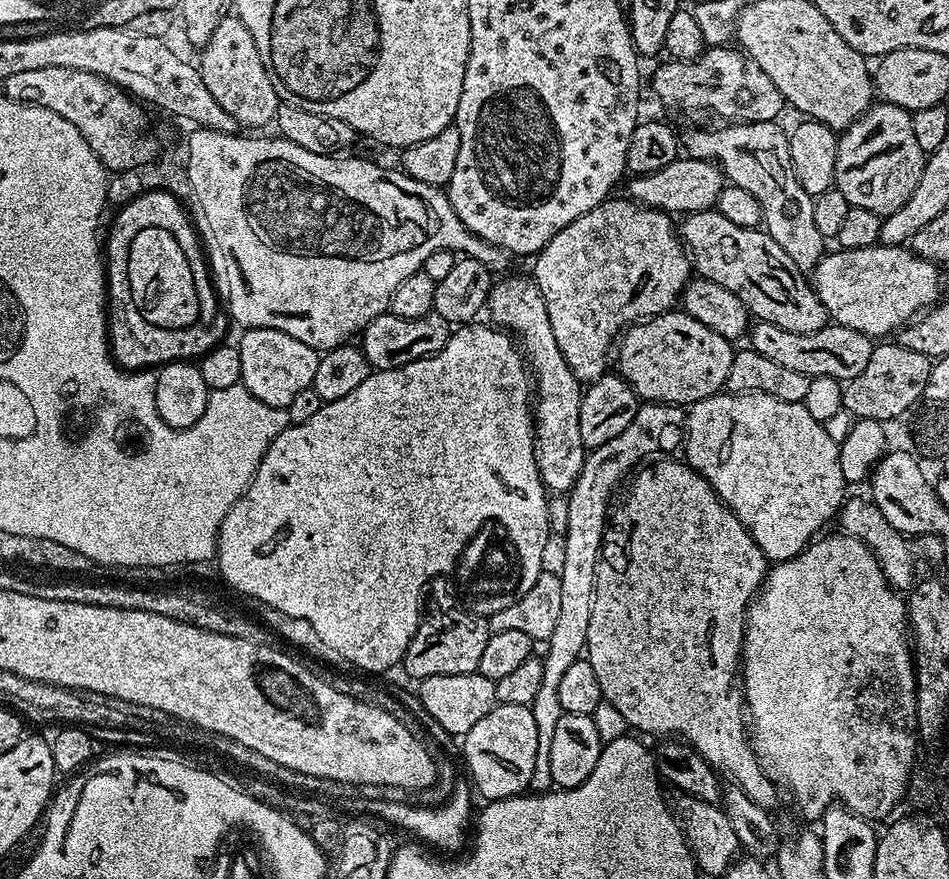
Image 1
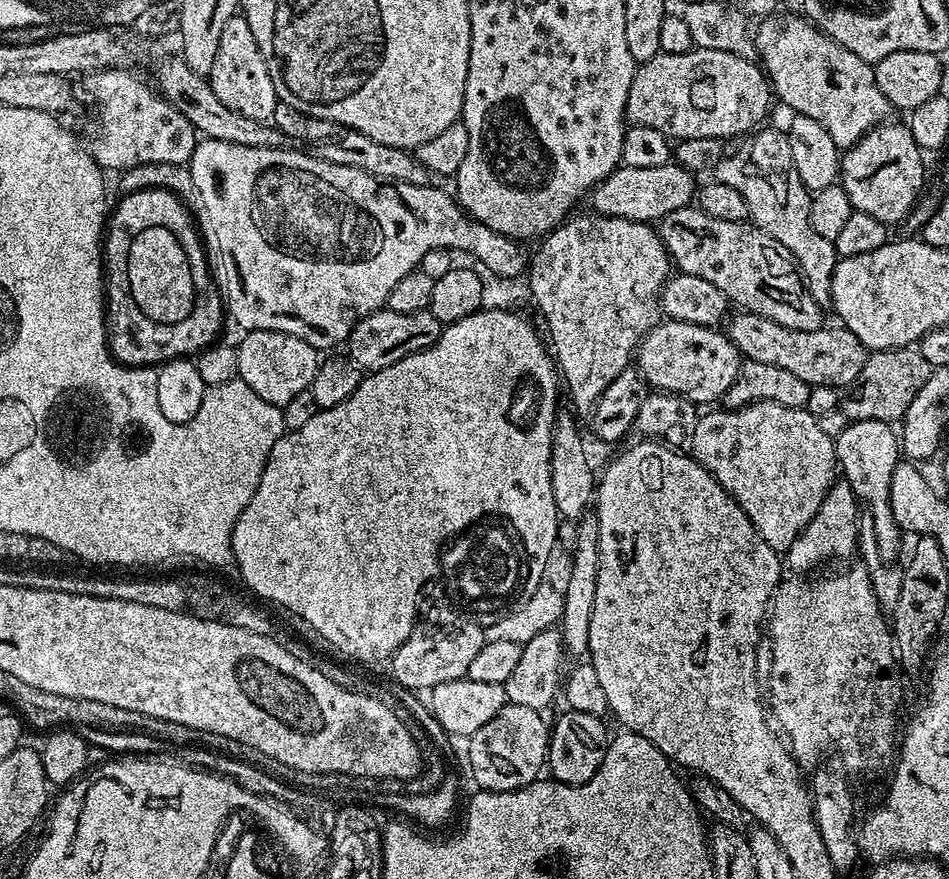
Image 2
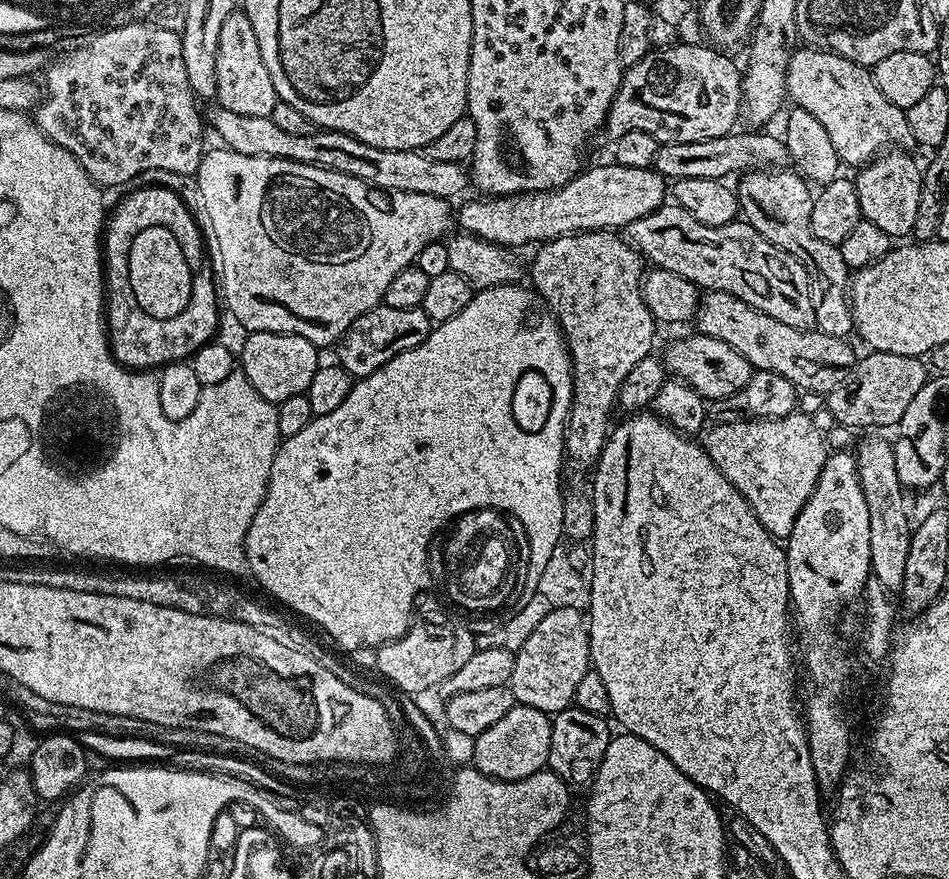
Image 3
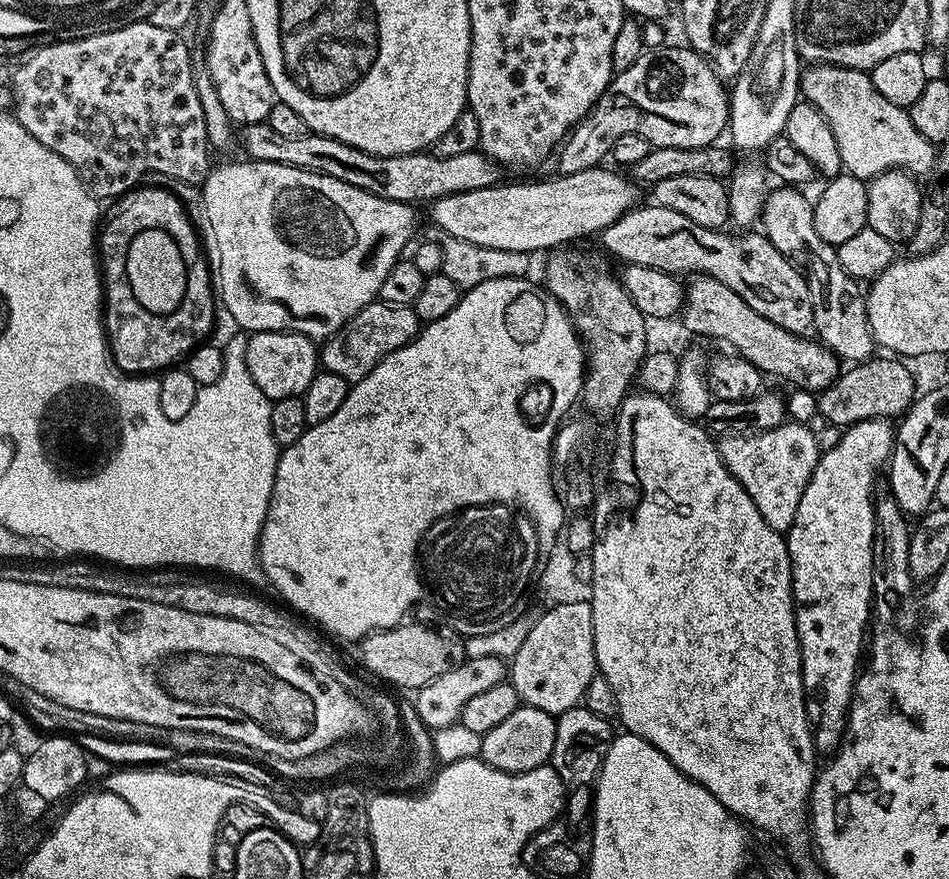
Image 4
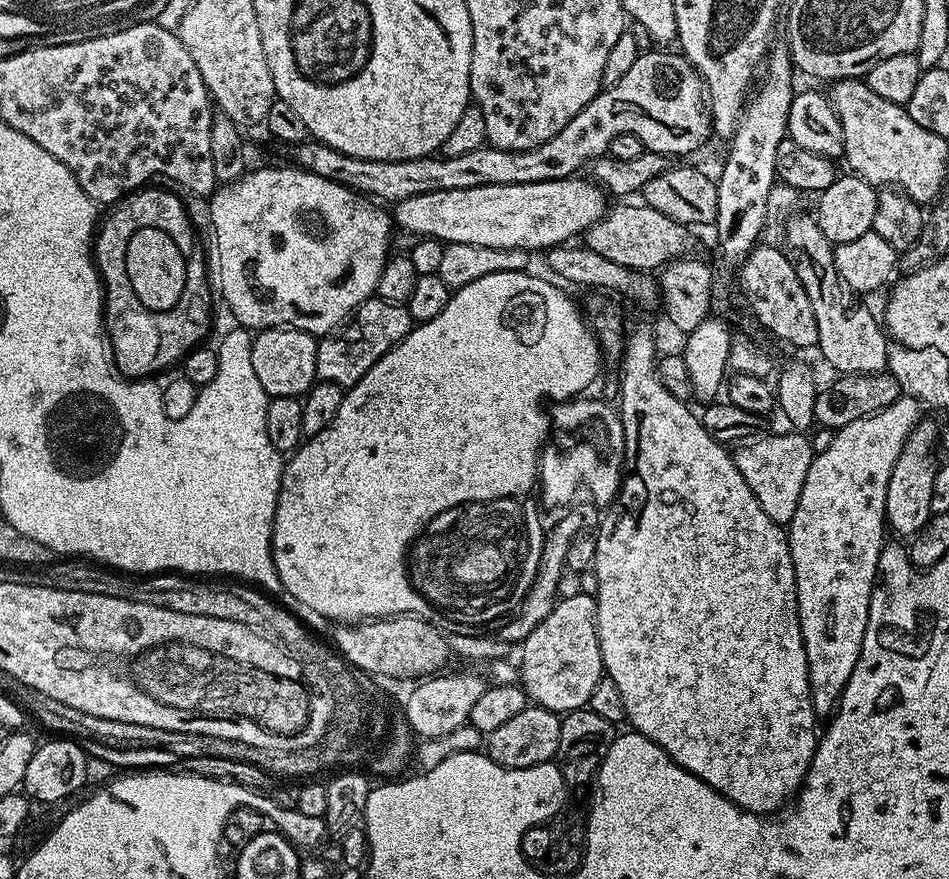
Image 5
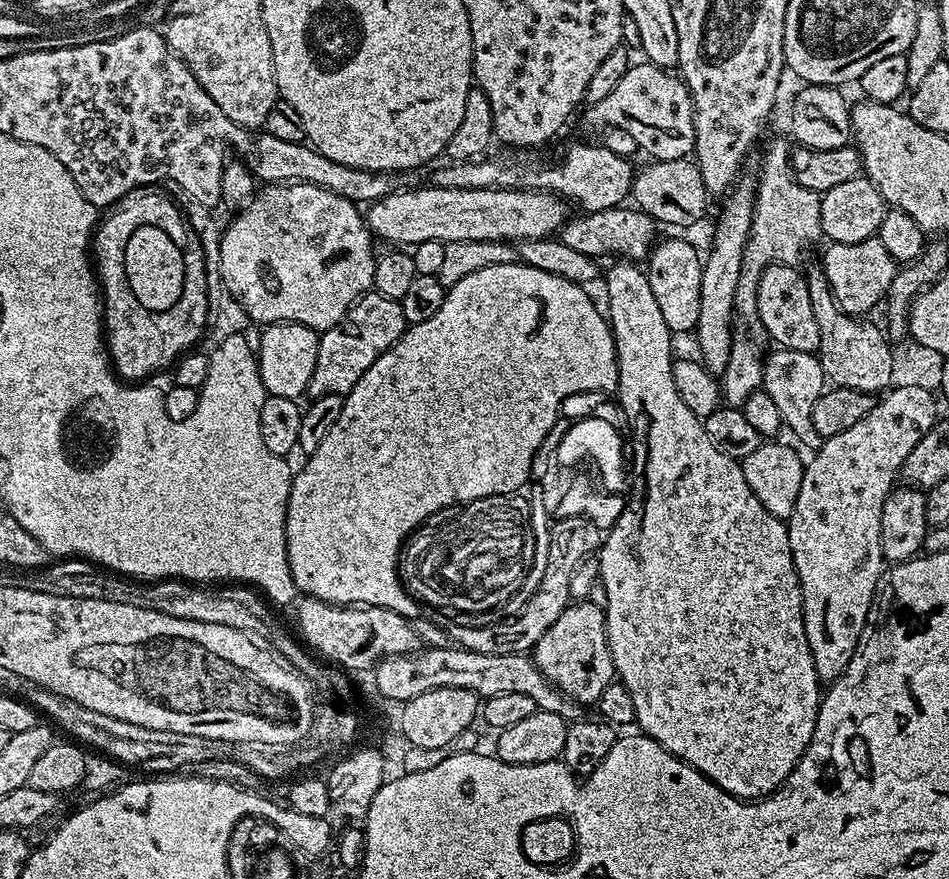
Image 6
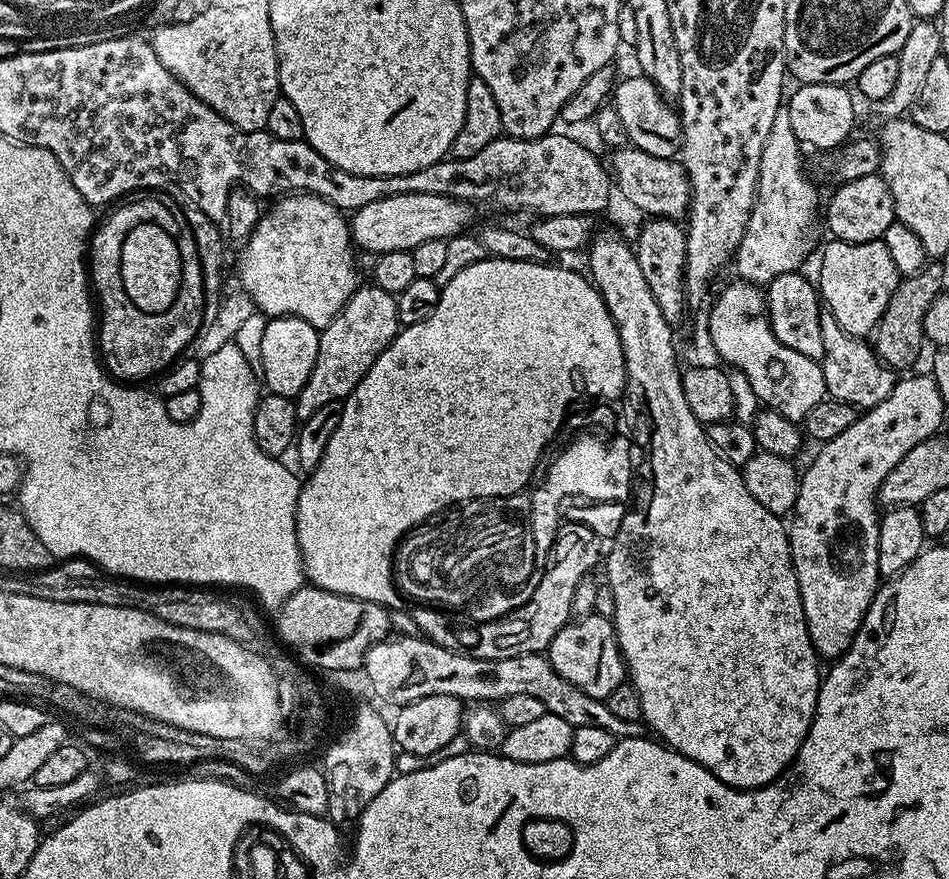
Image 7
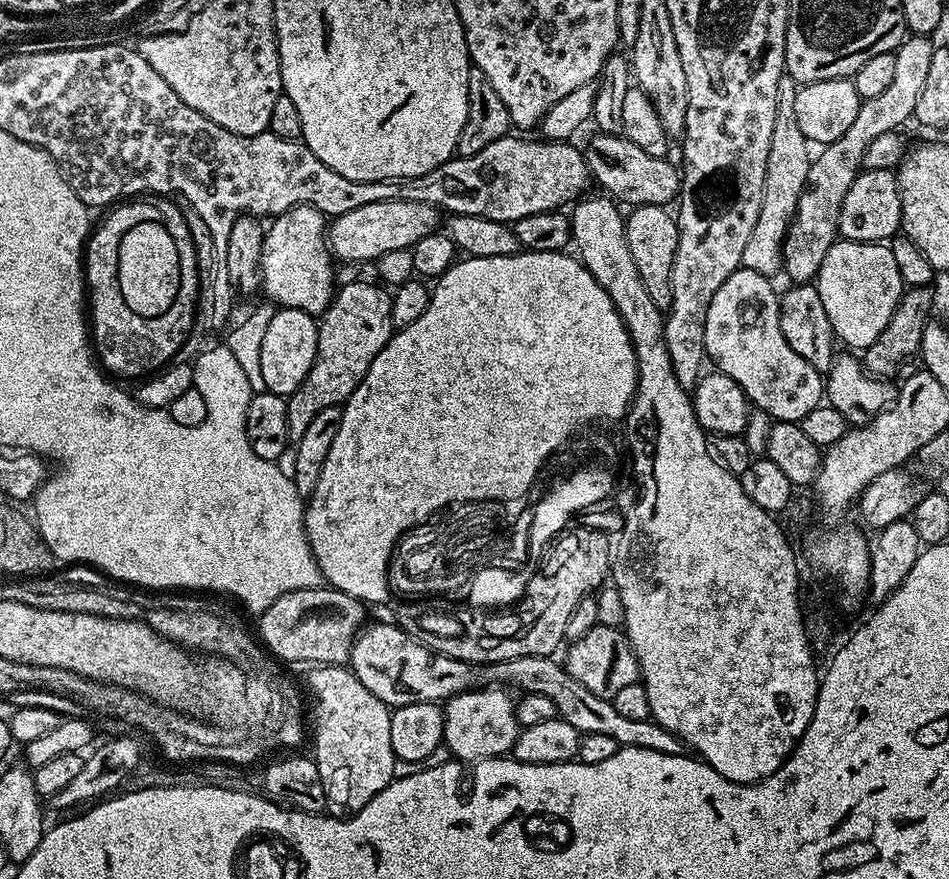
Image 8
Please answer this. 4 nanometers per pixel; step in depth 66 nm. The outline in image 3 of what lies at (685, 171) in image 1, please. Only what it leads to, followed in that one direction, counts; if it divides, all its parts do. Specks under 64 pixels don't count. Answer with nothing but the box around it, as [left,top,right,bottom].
[458,162,666,246]

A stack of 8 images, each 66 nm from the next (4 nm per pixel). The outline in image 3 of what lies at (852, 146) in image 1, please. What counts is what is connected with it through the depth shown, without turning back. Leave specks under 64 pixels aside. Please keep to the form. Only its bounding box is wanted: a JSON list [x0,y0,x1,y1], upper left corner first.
[854,150,921,238]

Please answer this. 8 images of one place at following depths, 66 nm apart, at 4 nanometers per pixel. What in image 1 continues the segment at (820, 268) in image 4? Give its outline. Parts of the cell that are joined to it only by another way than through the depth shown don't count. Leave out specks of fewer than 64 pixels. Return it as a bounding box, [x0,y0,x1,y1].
[682,120,826,274]

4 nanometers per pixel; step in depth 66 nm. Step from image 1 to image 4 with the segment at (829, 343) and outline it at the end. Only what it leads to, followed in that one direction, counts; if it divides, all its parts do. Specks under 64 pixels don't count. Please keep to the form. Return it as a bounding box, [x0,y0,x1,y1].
[682,274,842,393]

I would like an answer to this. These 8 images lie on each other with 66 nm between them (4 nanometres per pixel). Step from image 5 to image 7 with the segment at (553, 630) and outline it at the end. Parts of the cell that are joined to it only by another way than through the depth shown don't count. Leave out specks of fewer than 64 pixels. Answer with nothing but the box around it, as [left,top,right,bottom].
[546,614,625,701]

